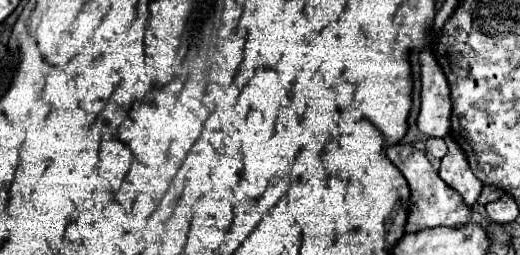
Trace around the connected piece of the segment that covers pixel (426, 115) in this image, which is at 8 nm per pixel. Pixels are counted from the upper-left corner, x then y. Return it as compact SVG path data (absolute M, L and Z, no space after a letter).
M431 52L421 54L421 112L417 126L425 136L445 138L449 134L451 96L449 84Z

